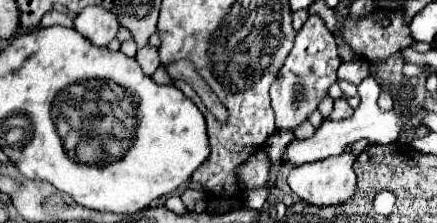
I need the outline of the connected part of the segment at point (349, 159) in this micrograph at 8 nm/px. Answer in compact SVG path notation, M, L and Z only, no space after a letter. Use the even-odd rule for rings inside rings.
M342 154L342 156L334 156L328 160L316 160L312 164L302 164L302 166L294 166L288 172L288 184L292 188L292 192L296 192L300 196L300 200L308 202L308 204L316 204L316 206L334 206L334 204L342 204L346 202L356 188L356 174L352 170L356 154Z

